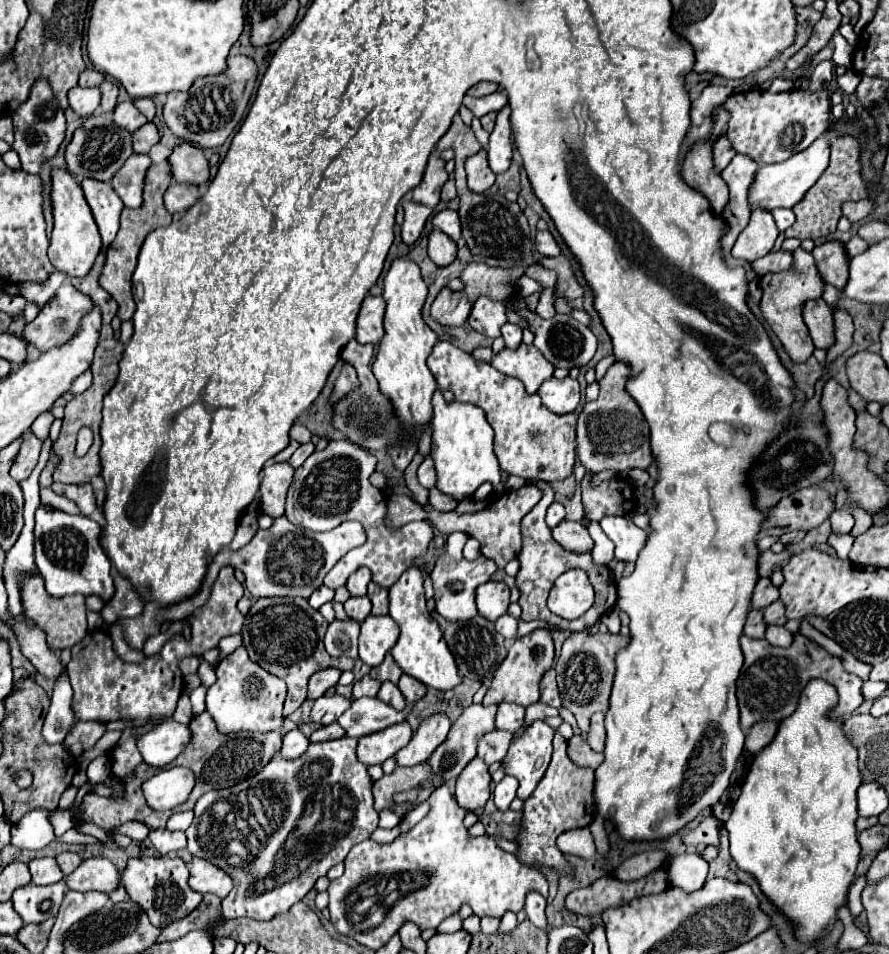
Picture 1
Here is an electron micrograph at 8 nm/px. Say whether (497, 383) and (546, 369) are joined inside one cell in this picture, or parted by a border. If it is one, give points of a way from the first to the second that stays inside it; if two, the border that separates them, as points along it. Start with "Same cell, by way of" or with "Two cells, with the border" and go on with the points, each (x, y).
Two cells, with the border (491, 363), (498, 372), (522, 382), (525, 391), (529, 395), (537, 393)

